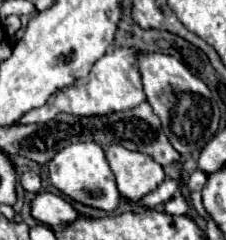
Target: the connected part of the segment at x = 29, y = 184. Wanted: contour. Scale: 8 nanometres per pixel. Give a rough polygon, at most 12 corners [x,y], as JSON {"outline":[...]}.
{"outline":[[25,171],[19,181],[25,191],[39,193],[41,179]]}

